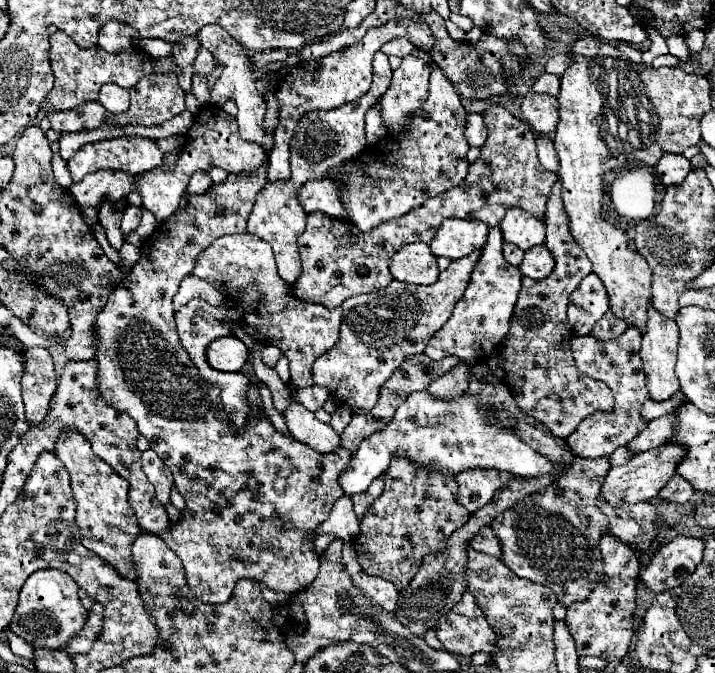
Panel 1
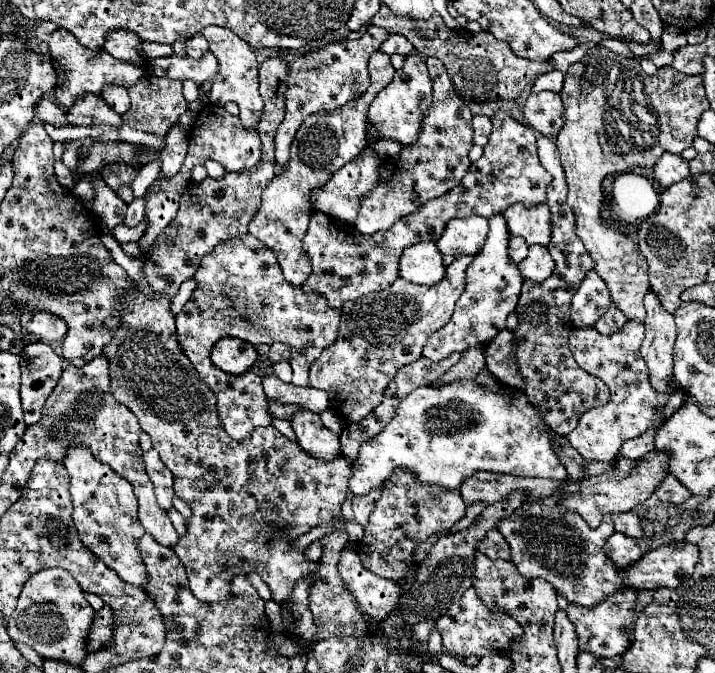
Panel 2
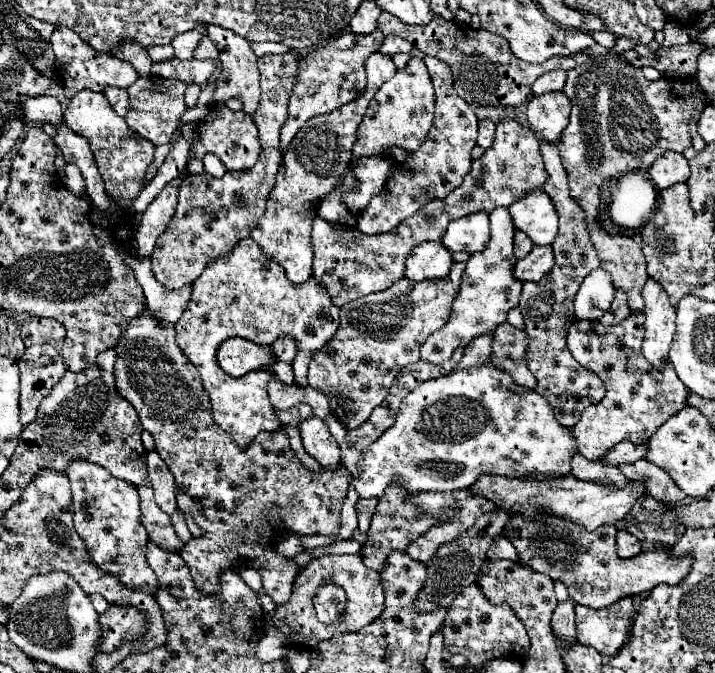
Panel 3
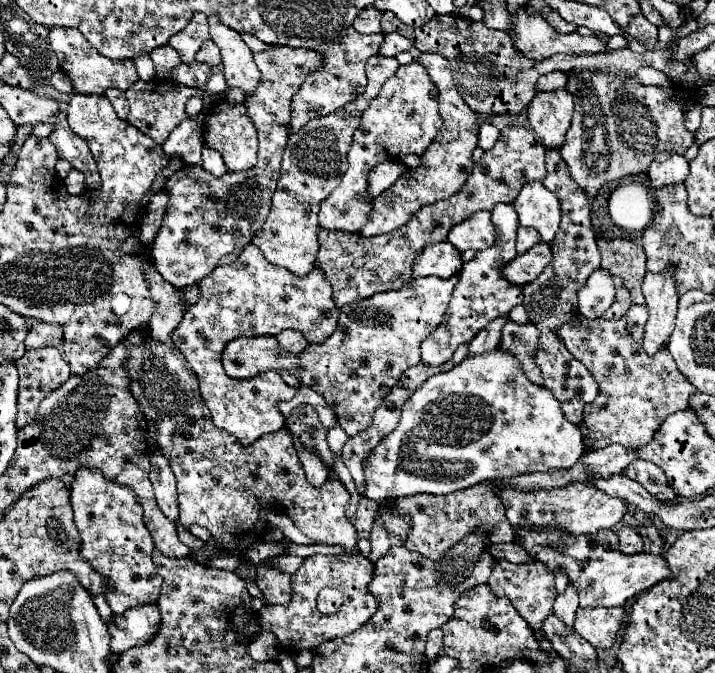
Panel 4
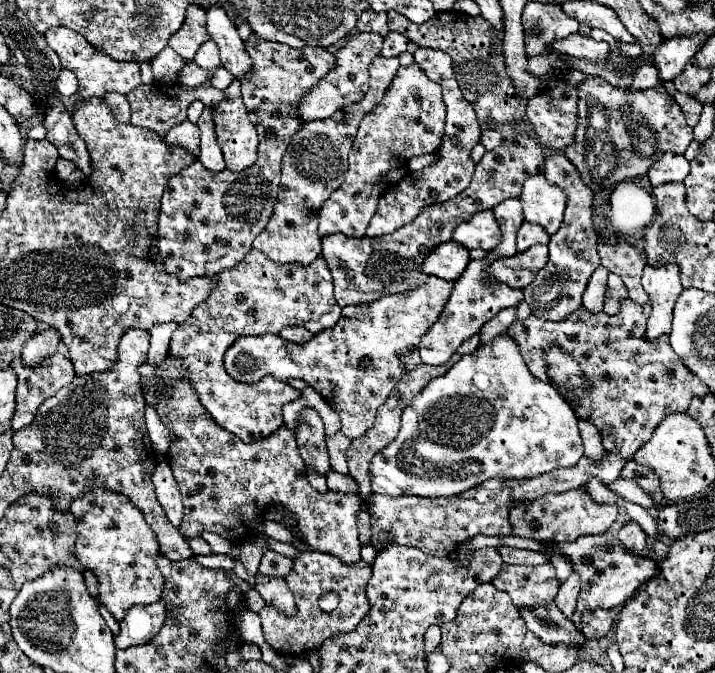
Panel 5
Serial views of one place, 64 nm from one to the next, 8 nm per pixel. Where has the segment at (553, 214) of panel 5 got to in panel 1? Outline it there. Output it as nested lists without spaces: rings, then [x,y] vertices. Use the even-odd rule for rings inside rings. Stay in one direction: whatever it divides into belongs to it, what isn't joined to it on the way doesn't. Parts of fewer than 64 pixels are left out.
[[[512,208],[506,212],[500,232],[504,242],[516,244],[524,252],[536,244],[544,244],[546,238],[546,226],[542,220],[536,220],[534,216],[528,216],[528,212],[520,208]]]

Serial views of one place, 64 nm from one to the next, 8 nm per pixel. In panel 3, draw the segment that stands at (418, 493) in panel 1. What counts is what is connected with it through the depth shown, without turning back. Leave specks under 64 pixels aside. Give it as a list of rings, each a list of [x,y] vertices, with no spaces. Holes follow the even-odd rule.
[[[390,484],[388,492],[384,492],[384,496],[378,500],[378,508],[372,516],[372,524],[366,534],[368,538],[360,550],[364,564],[376,572],[382,572],[386,558],[392,550],[406,552],[408,544],[412,544],[412,540],[416,540],[416,536],[428,532],[428,528],[432,528],[432,524],[436,524],[436,520],[432,520],[432,516],[424,516],[424,512],[420,512],[420,508],[416,508],[414,504],[408,504],[408,492],[404,492],[404,488],[400,488],[400,484]]]

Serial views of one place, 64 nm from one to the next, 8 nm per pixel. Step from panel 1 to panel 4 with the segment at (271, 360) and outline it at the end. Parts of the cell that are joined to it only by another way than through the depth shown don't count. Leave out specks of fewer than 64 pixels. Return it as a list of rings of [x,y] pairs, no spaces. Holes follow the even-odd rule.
[[[284,330],[284,332],[280,332],[280,334],[276,336],[276,340],[278,340],[278,344],[280,344],[288,354],[292,354],[292,356],[298,356],[298,354],[306,348],[304,336],[302,336],[300,332],[296,332],[296,330]]]

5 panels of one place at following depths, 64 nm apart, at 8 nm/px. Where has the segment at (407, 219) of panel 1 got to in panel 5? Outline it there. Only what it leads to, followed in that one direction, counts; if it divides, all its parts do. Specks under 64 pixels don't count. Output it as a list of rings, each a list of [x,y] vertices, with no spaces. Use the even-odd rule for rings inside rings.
[[[514,134],[514,136],[508,136],[502,140],[502,144],[490,152],[484,154],[484,158],[476,164],[476,172],[472,176],[472,184],[460,192],[460,196],[448,200],[448,202],[442,202],[442,204],[434,204],[434,206],[428,206],[424,208],[416,220],[412,220],[412,224],[408,226],[402,226],[400,230],[392,232],[392,234],[386,234],[386,236],[380,236],[380,238],[368,238],[368,236],[362,236],[362,238],[350,238],[350,236],[340,236],[340,234],[332,234],[332,236],[324,236],[322,238],[322,256],[332,272],[332,280],[334,280],[334,298],[340,306],[348,306],[348,304],[364,304],[364,302],[372,302],[372,300],[378,300],[380,296],[386,296],[386,294],[398,294],[398,292],[406,292],[408,288],[416,288],[418,284],[424,284],[424,280],[428,278],[426,274],[420,272],[420,266],[426,258],[426,254],[442,244],[442,242],[448,242],[454,228],[462,222],[466,222],[468,218],[472,218],[476,212],[480,210],[492,210],[498,202],[502,200],[508,200],[508,198],[516,198],[520,192],[522,192],[522,184],[528,176],[534,176],[534,174],[542,174],[544,172],[544,154],[542,154],[542,148],[540,144],[532,138],[532,136],[526,136],[526,134]]]

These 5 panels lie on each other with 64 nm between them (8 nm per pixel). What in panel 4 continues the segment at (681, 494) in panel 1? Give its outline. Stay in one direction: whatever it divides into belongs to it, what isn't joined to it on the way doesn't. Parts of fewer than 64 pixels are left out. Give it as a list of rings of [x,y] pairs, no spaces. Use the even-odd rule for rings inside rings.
[[[634,460],[624,470],[624,476],[628,476],[630,480],[636,480],[638,484],[642,484],[660,502],[676,500],[676,494],[672,492],[672,488],[668,488],[668,480],[664,480],[664,472],[656,464],[652,464],[652,462]]]

